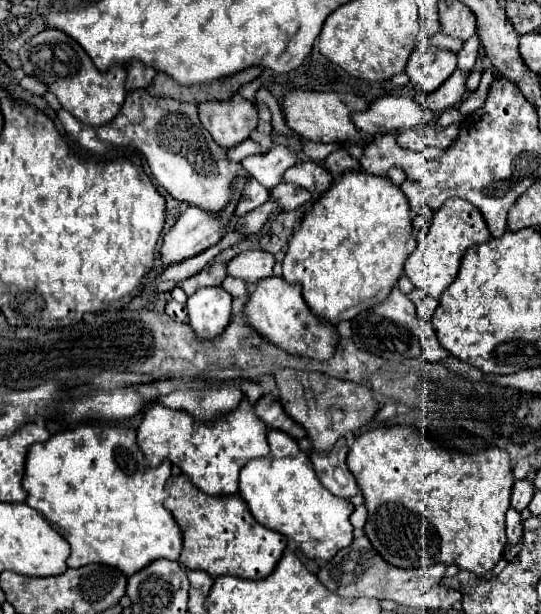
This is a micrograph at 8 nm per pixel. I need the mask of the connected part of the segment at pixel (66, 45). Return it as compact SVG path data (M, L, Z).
M47 28L33 36L29 42L25 42L17 56L21 60L21 70L27 76L35 76L43 84L47 84L47 90L59 98L61 106L83 124L103 126L119 114L125 100L123 66L113 66L107 74L101 74L77 42L53 28Z

